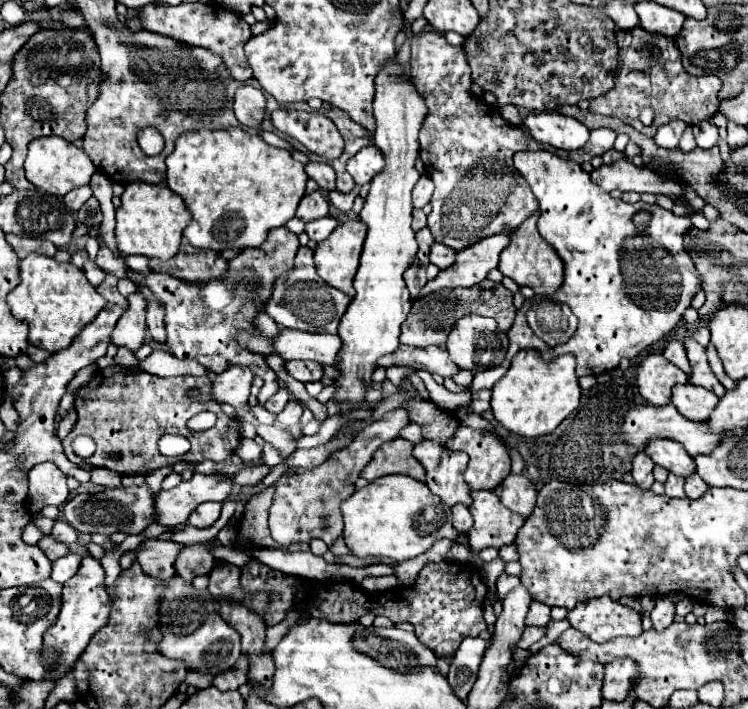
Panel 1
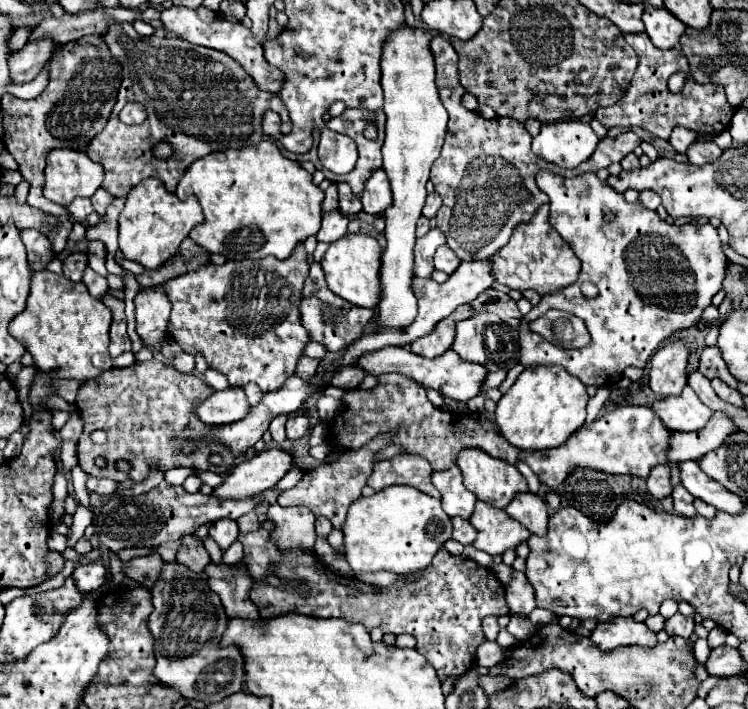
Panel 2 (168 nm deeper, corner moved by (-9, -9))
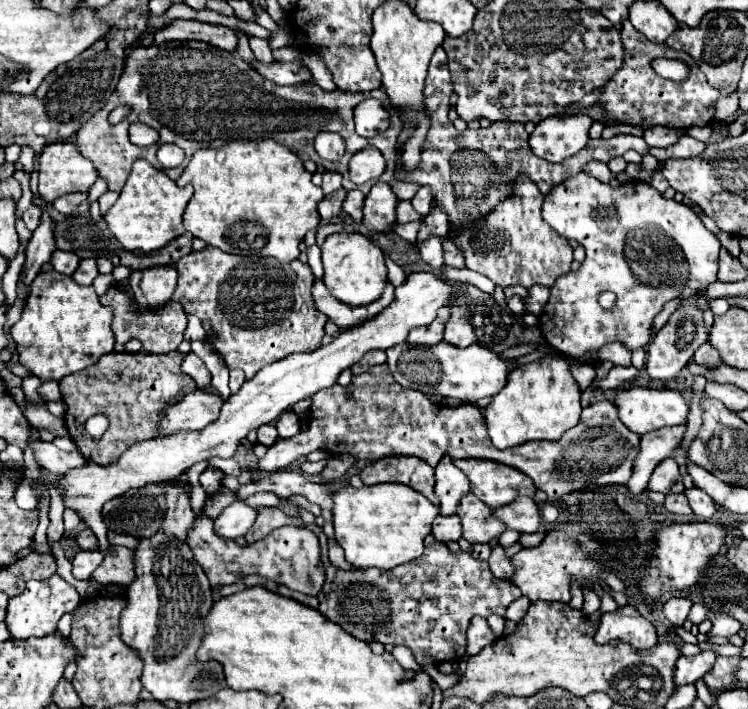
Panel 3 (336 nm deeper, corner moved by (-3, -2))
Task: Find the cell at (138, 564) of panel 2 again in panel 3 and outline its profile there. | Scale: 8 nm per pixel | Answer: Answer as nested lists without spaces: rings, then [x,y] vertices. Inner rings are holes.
[[[110,546],[104,562],[94,570],[92,578],[100,584],[128,586],[134,580],[134,552],[124,546]]]

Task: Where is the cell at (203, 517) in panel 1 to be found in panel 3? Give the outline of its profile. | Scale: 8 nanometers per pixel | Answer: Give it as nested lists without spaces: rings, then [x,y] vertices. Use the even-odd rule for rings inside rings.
[[[234,502],[222,510],[222,514],[214,520],[214,532],[222,538],[238,538],[244,536],[256,520],[256,510],[246,506],[244,502]]]

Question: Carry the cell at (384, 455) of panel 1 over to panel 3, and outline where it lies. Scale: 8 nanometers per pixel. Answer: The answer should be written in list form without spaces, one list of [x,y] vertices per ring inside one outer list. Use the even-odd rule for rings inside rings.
[[[384,456],[374,464],[366,464],[360,470],[360,478],[366,486],[400,482],[422,492],[430,502],[438,502],[438,496],[434,494],[434,468],[416,456]]]

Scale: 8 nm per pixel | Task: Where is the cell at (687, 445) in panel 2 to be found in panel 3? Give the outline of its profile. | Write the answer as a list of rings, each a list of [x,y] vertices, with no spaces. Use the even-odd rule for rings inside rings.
[[[686,424],[654,430],[654,432],[642,436],[640,454],[634,460],[634,474],[628,480],[628,488],[634,494],[640,494],[646,490],[646,484],[650,480],[654,466],[658,462],[662,462],[664,458],[670,458],[670,454],[682,442],[684,434],[686,434]]]

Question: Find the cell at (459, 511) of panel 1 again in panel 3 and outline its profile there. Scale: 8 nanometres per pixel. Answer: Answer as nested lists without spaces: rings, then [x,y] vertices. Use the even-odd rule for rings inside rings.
[[[456,514],[452,516],[438,516],[432,524],[432,536],[436,540],[442,540],[442,542],[448,542],[448,540],[460,540],[462,536],[462,524],[458,520]]]

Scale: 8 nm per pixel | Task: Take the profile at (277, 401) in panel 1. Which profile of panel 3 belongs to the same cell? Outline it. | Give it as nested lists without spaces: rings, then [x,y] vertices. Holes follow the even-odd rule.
[[[266,424],[266,426],[258,428],[258,442],[266,444],[266,446],[272,446],[276,440],[278,440],[278,432],[276,432],[274,424]]]

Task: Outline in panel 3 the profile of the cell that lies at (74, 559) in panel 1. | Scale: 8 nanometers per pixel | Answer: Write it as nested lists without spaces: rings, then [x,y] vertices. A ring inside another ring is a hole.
[[[90,550],[90,552],[78,552],[72,560],[72,574],[76,580],[88,580],[94,572],[94,568],[100,566],[100,562],[104,560],[104,554],[98,550]]]

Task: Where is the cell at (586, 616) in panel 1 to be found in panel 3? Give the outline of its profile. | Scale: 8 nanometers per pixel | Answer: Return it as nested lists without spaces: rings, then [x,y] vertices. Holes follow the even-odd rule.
[[[624,606],[616,612],[606,612],[600,616],[600,626],[596,630],[594,642],[606,644],[614,638],[624,640],[638,650],[652,648],[658,642],[654,626],[634,606]]]

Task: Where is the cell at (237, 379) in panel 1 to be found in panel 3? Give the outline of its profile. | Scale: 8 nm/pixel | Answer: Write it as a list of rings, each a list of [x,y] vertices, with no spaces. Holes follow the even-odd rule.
[[[210,390],[186,394],[178,404],[170,406],[162,418],[156,436],[168,436],[178,430],[200,430],[218,418],[224,398]]]

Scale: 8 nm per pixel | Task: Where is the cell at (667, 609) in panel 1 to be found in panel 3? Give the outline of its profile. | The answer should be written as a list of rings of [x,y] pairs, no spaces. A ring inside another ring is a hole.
[[[670,598],[664,604],[664,616],[674,624],[674,626],[682,626],[688,612],[690,612],[692,602],[688,598]]]

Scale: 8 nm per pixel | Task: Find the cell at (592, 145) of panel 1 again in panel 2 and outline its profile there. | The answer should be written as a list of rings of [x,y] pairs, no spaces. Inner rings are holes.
[[[434,37],[430,47],[436,57],[436,87],[450,115],[442,153],[434,161],[430,173],[434,191],[442,197],[442,207],[436,213],[436,227],[446,235],[450,249],[464,261],[488,259],[490,255],[494,255],[500,247],[504,247],[504,243],[508,243],[516,223],[532,219],[536,207],[546,203],[546,193],[542,193],[536,185],[538,171],[546,169],[562,177],[576,177],[588,171],[596,173],[598,169],[610,167],[612,163],[620,163],[642,143],[642,139],[634,131],[626,131],[614,139],[602,139],[592,153],[592,159],[588,159],[588,163],[582,163],[578,169],[564,171],[562,167],[554,167],[552,163],[532,155],[532,137],[526,131],[524,123],[508,117],[494,117],[488,121],[474,111],[468,111],[462,105],[464,89],[460,87],[456,77],[456,51],[442,37]]]

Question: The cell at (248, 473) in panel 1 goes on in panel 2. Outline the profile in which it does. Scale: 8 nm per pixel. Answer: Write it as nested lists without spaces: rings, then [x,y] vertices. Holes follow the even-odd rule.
[[[293,467],[276,485],[280,491],[294,487],[302,478],[304,471],[301,468]]]

